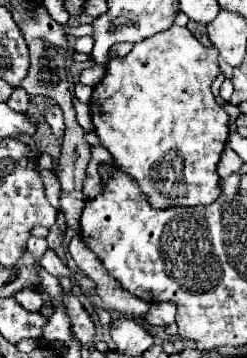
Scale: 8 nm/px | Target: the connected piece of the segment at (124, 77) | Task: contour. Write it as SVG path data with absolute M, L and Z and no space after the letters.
M172 25L170 29L142 41L136 43L134 49L126 55L126 57L110 57L110 63L106 67L106 77L94 87L92 93L92 101L90 101L90 109L92 109L92 123L96 127L96 133L102 141L102 145L114 155L114 167L126 171L128 175L132 175L138 185L142 187L142 191L148 195L150 203L154 203L154 207L174 207L174 205L186 205L186 207L196 207L196 205L210 205L214 199L220 197L220 189L218 189L218 161L220 161L220 153L226 147L226 139L230 133L230 115L216 103L210 85L212 81L220 75L220 63L218 63L220 51L218 47L206 47L202 45L186 27L180 25Z

